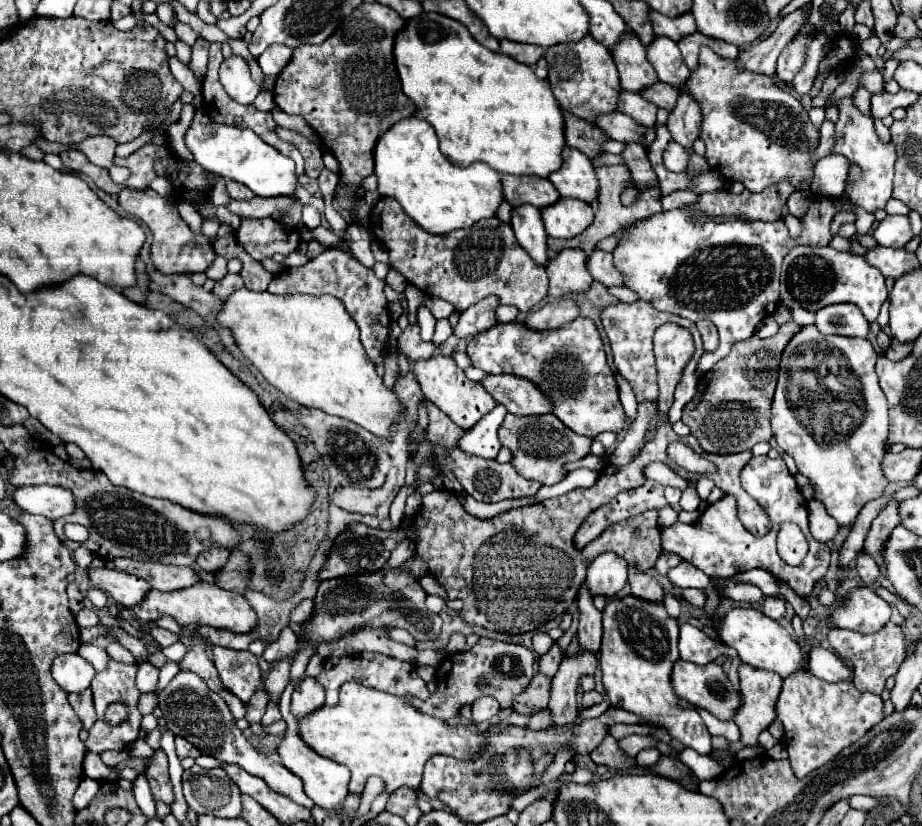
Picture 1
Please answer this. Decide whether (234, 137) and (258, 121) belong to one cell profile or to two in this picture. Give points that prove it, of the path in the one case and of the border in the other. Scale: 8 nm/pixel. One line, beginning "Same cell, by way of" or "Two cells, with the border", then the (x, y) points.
Two cells, with the border (202, 108), (215, 123), (229, 124), (238, 126), (238, 128), (253, 130), (266, 144), (273, 146), (295, 162)

